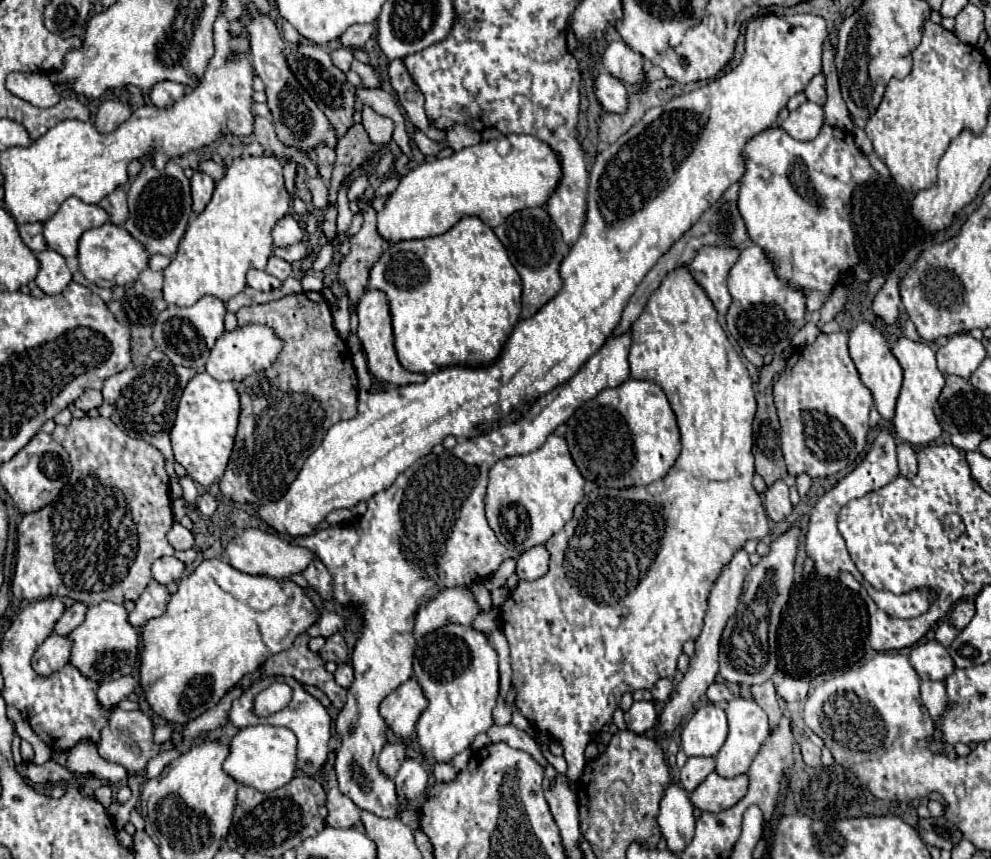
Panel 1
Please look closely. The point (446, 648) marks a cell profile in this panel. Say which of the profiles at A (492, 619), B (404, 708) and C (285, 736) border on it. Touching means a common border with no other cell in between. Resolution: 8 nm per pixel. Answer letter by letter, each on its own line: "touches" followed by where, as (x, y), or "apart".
A: touches (479, 630)
B: touches (425, 708)
C: apart

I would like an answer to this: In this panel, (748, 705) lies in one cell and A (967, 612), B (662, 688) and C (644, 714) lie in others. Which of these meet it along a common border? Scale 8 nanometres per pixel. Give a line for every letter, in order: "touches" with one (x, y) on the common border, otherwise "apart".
A: apart
B: apart
C: apart

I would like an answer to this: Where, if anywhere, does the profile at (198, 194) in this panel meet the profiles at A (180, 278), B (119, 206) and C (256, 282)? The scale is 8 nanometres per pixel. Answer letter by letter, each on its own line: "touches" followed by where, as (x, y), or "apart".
A: touches (208, 201)
B: apart
C: apart

